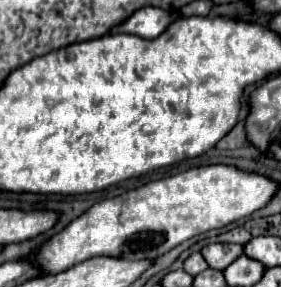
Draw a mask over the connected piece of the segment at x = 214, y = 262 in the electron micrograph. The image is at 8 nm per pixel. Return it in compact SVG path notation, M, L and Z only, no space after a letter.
M214 243L214 245L206 245L202 249L202 255L208 261L208 265L212 269L218 269L218 271L224 271L242 253L244 253L242 245L222 245L222 243Z

